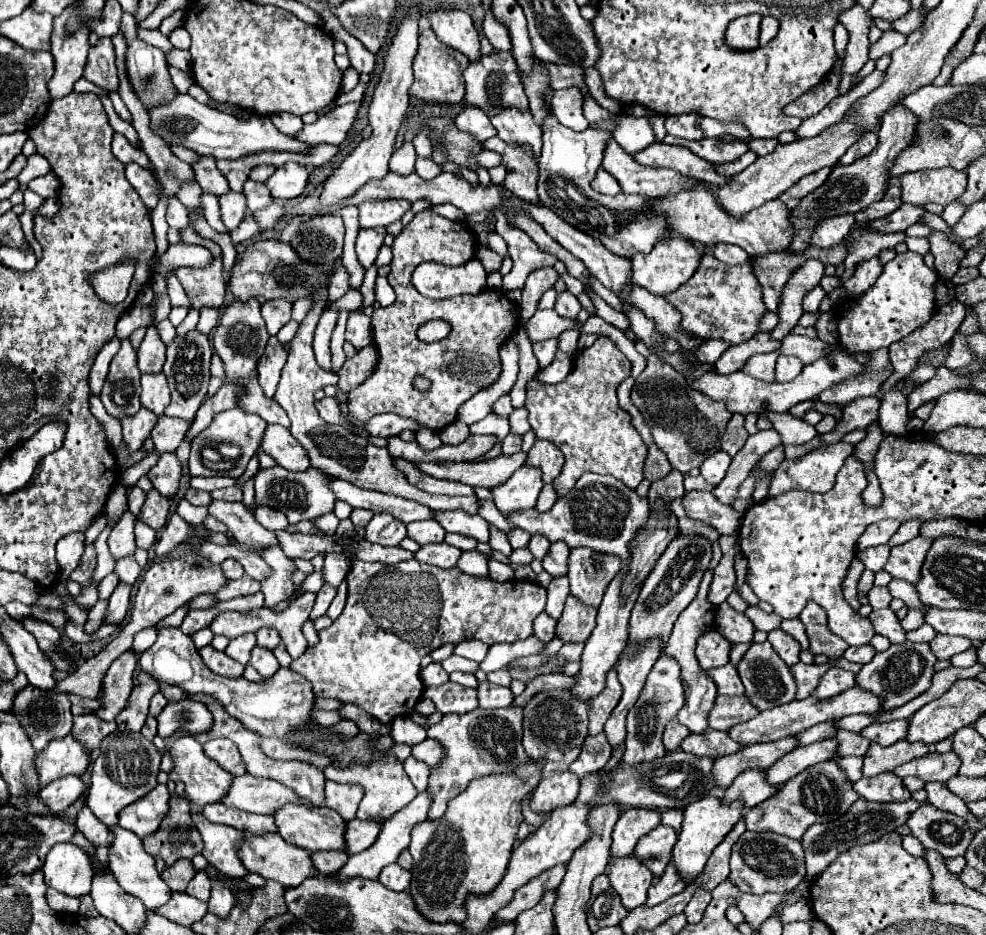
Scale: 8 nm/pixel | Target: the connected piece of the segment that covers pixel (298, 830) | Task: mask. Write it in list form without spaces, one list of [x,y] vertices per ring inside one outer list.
[[[283,806],[279,814],[275,816],[279,834],[285,842],[291,842],[299,848],[305,848],[309,852],[319,850],[341,850],[345,852],[345,828],[347,822],[339,818],[339,814],[327,806],[321,808],[307,808],[307,806]]]

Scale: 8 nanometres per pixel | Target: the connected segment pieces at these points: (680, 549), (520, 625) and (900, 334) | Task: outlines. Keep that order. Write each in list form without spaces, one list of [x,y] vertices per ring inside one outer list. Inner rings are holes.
[[[679,536],[675,538],[675,542],[671,542],[667,554],[659,558],[655,574],[651,574],[651,578],[647,578],[647,582],[641,586],[639,598],[631,610],[631,630],[629,644],[623,650],[625,654],[635,652],[637,646],[647,638],[661,638],[663,644],[667,644],[673,622],[677,620],[679,612],[695,598],[703,572],[711,562],[711,556],[711,542],[705,536]]]
[[[355,560],[345,580],[349,584],[345,610],[329,628],[317,632],[319,642],[309,646],[289,668],[311,682],[317,698],[337,698],[345,704],[357,704],[383,724],[389,724],[397,716],[409,716],[421,700],[423,682],[419,678],[419,662],[423,656],[443,644],[459,644],[471,638],[489,646],[525,640],[533,634],[535,616],[545,608],[545,588],[535,582],[509,580],[501,584],[489,576],[469,576],[459,568],[437,570],[417,560],[405,560],[395,566]]]
[[[915,252],[897,254],[891,262],[883,266],[881,276],[879,272],[881,272],[879,258],[871,258],[861,262],[855,274],[843,284],[845,290],[849,292],[849,298],[853,300],[859,298],[855,302],[847,302],[845,306],[839,306],[839,312],[837,312],[839,344],[843,344],[851,354],[873,352],[873,350],[891,346],[893,342],[909,336],[913,330],[929,322],[929,318],[937,310],[935,282],[939,280],[939,276],[935,270],[925,266],[921,254],[915,254]]]

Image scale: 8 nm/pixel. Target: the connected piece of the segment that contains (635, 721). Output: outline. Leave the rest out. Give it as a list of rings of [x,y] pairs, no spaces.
[[[661,654],[659,662],[653,666],[645,682],[639,700],[635,702],[635,706],[627,716],[627,738],[625,738],[625,754],[623,754],[625,764],[635,766],[639,762],[651,762],[655,758],[665,756],[665,748],[661,742],[663,726],[675,718],[683,702],[685,702],[685,694],[683,694],[683,684],[679,680],[679,664],[675,664],[673,658]]]

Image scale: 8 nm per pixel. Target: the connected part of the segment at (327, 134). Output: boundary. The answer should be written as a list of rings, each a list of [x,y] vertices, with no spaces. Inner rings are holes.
[[[359,104],[337,106],[335,110],[331,110],[331,114],[321,114],[313,124],[305,124],[299,130],[299,134],[295,134],[293,138],[309,146],[317,146],[317,144],[339,146],[355,122],[357,110]]]

